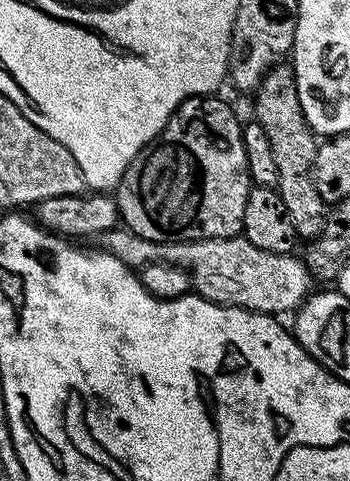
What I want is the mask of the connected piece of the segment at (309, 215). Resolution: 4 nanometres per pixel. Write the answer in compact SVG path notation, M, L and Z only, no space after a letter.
M291 64L273 65L254 90L254 97L256 97L254 120L262 123L262 128L270 139L274 164L278 167L278 183L274 188L279 193L282 203L286 203L290 219L294 219L297 238L317 237L322 231L326 216L326 202L322 199L322 195L318 195L314 183L314 155L318 137L306 123L306 117L302 115L302 103L298 103L296 73Z

